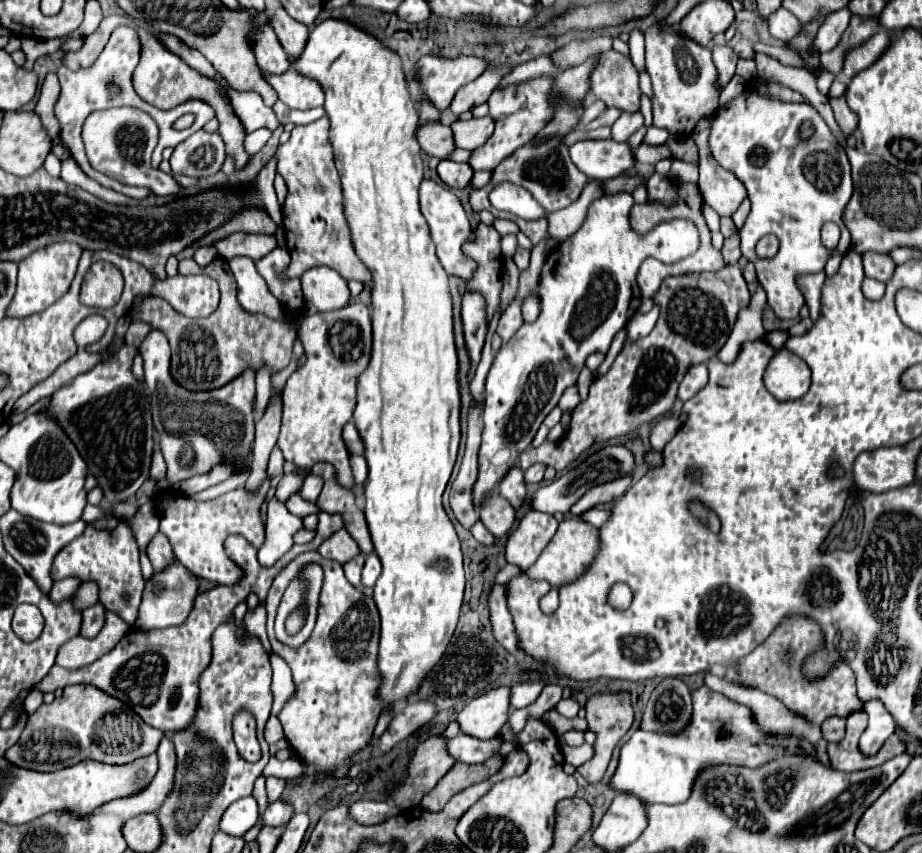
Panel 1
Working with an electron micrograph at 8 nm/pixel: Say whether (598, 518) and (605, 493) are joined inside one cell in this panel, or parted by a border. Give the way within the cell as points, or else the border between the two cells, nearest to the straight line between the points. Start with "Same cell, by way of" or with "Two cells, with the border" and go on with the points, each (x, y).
Two cells, with the border (580, 517), (580, 515), (583, 514), (583, 512), (586, 512), (591, 508), (601, 507), (602, 505), (610, 506)

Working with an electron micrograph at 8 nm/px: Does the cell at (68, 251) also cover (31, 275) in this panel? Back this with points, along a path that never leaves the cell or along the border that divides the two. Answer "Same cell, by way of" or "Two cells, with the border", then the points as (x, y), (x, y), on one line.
Same cell, by way of (51, 256)

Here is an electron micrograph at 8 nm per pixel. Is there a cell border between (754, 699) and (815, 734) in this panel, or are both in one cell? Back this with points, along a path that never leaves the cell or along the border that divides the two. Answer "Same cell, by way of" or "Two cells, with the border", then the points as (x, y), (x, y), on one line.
Same cell, by way of (784, 718)

